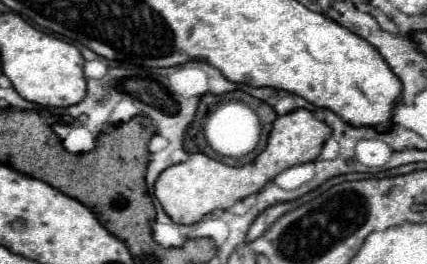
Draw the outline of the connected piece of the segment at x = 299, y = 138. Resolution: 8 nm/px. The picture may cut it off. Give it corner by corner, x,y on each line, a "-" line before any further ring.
295,109
275,119
267,147
253,163
243,167
229,167
203,153
195,153
187,161
171,165
159,175
155,183
155,197
159,199
165,213
175,223
193,225
201,217
213,213
215,209
229,209
233,203
259,193
281,171
299,163
315,161
321,153
323,143
329,137
331,137
331,127
327,123
315,119
313,113
307,109

